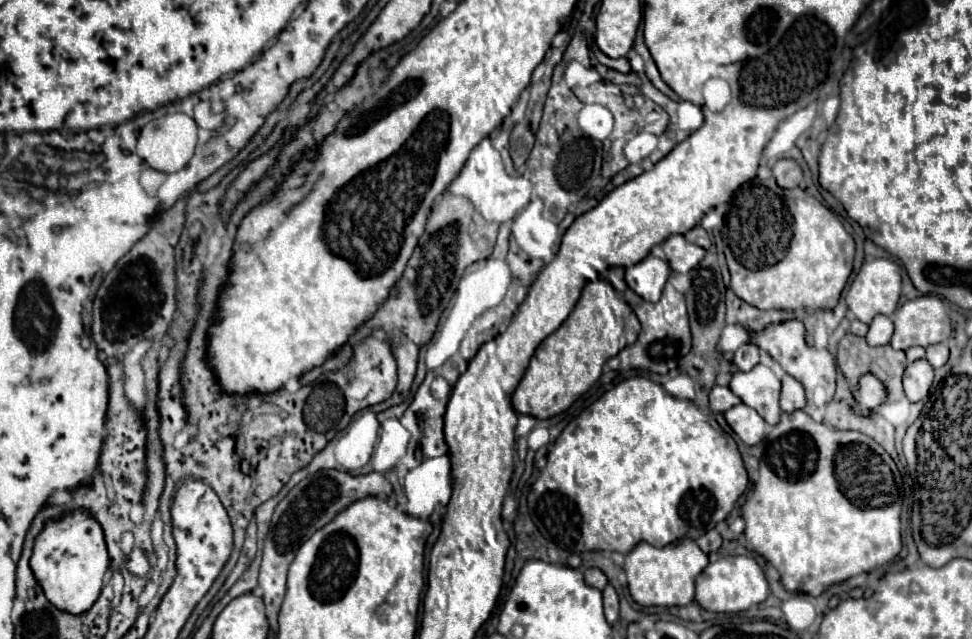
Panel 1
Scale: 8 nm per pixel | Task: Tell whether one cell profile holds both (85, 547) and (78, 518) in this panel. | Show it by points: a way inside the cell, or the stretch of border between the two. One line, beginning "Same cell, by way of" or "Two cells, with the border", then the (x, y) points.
Same cell, by way of (84, 541)

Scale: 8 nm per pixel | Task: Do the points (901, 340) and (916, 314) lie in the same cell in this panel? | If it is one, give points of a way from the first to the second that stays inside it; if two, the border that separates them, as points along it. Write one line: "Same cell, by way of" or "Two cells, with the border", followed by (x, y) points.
Same cell, by way of (911, 327)

